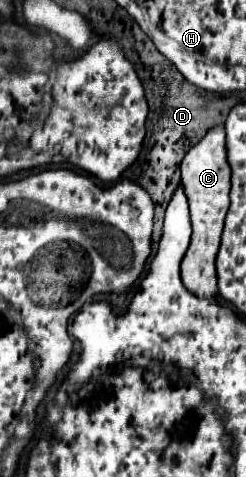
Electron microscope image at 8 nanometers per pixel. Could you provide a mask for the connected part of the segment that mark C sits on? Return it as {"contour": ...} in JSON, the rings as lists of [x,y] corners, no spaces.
{"contour":[[[224,126],[210,130],[194,148],[188,150],[182,160],[182,186],[188,198],[190,218],[192,218],[192,242],[182,260],[182,282],[184,286],[198,294],[200,298],[214,298],[218,292],[216,282],[216,254],[220,246],[224,216],[228,212],[228,192],[230,192],[230,166],[226,162],[224,150]]]}

